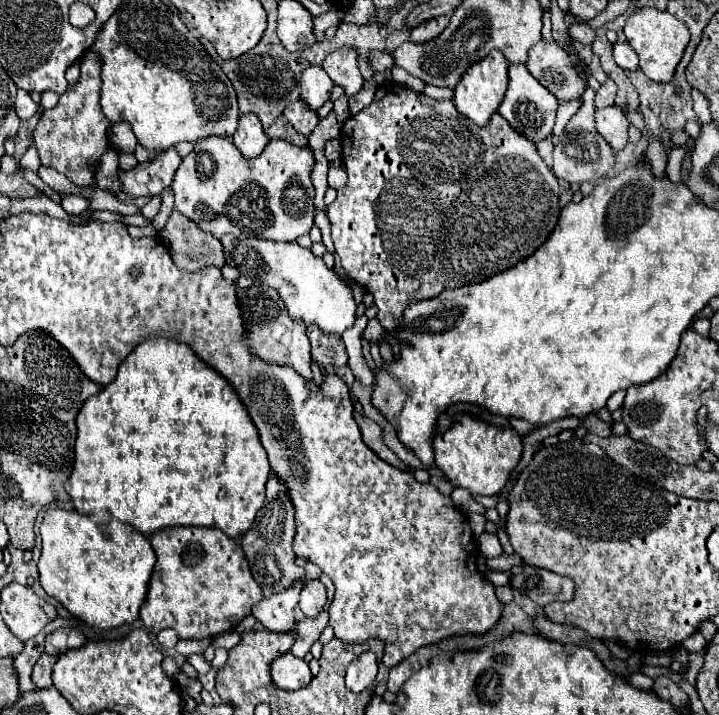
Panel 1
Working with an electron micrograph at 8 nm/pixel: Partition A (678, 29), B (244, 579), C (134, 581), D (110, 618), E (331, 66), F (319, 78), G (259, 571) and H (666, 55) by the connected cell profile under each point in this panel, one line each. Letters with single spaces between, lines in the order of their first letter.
A H
B
C D
E
F
G

